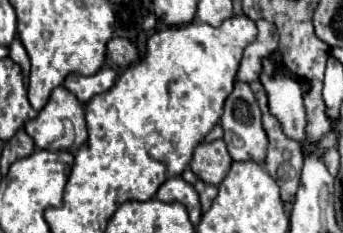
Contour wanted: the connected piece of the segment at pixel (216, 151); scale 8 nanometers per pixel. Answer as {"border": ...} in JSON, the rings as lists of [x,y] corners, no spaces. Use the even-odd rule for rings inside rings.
{"border":[[[217,139],[211,143],[199,143],[189,167],[197,175],[197,179],[201,179],[203,183],[219,185],[225,173],[229,171],[231,161],[233,159],[225,147],[225,141]]]}

